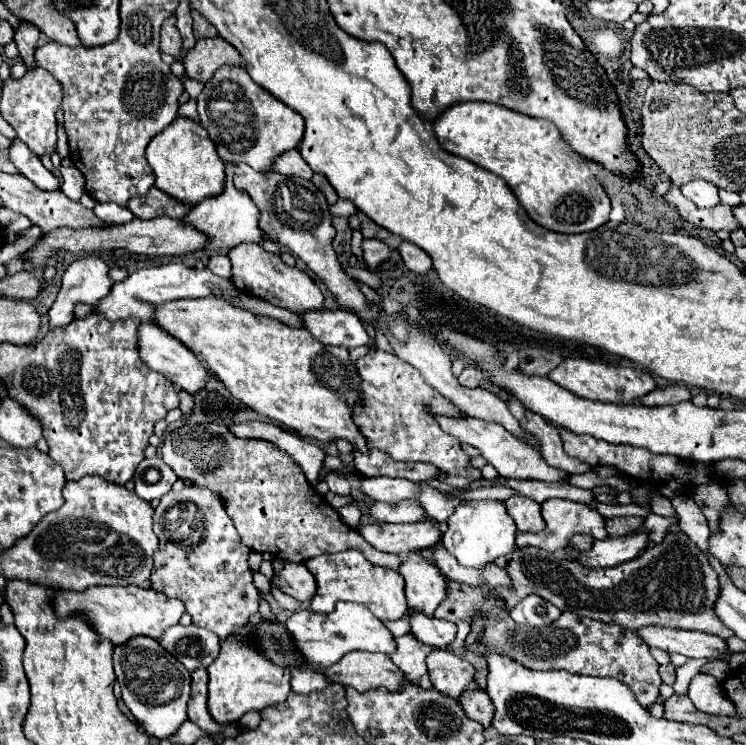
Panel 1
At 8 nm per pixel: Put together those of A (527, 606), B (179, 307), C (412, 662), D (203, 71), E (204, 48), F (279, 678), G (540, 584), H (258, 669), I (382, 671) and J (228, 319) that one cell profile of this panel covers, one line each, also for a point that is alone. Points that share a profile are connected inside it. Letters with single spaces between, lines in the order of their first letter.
A
B J
C
D E
F H
G
I

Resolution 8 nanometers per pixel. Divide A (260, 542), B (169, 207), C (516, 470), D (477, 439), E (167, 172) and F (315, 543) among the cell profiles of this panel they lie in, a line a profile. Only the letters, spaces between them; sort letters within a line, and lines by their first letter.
A F
B
C D
E

